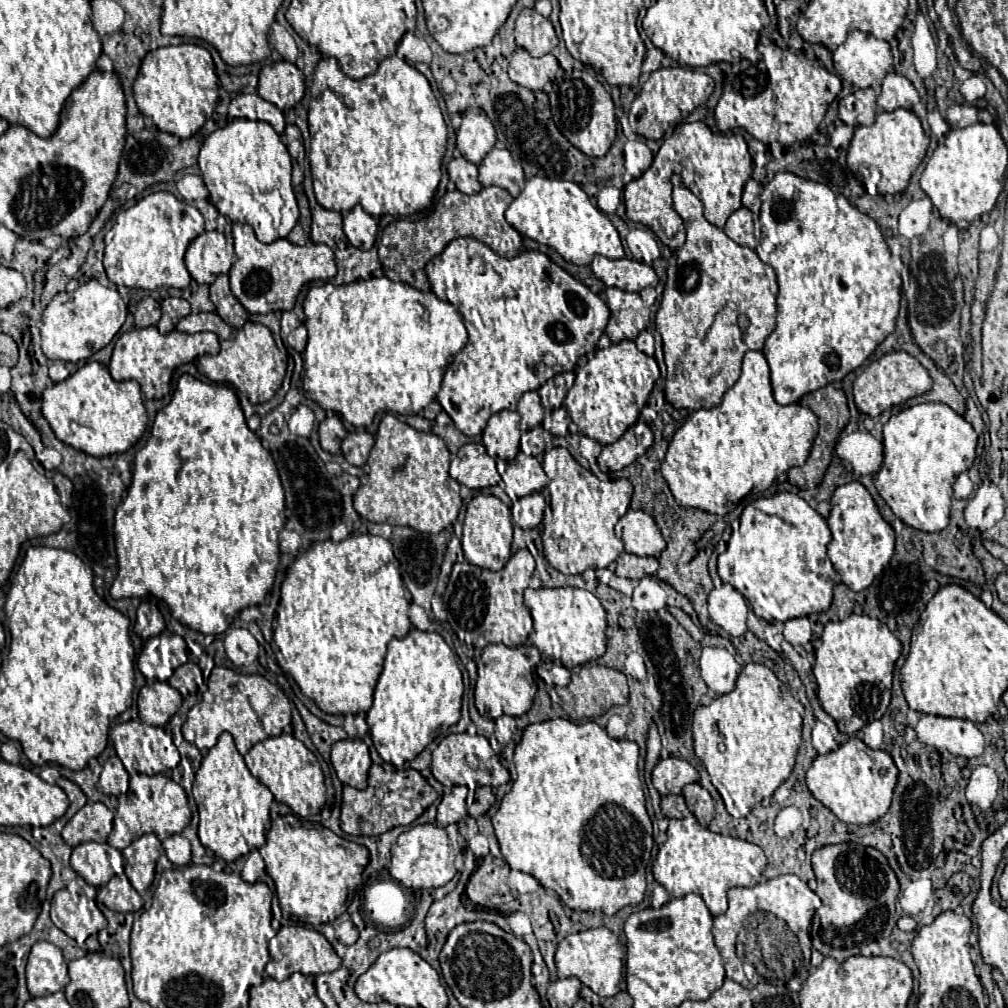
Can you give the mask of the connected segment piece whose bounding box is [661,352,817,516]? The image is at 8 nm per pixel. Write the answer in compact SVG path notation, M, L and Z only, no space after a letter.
M747 352L743 358L743 372L735 386L731 386L721 406L711 410L697 410L693 412L685 424L675 432L665 462L661 464L661 474L667 480L677 504L699 508L711 514L727 514L727 506L739 504L753 488L769 488L775 478L783 472L789 472L793 466L803 466L813 440L817 434L817 420L815 414L805 406L781 406L773 398L771 380L769 380L769 366L765 362L763 352Z

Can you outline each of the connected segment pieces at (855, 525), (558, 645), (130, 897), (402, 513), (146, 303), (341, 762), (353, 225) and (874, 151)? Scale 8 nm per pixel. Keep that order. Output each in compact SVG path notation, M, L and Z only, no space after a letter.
M849 482L835 490L831 498L831 514L827 524L833 540L829 544L829 558L841 576L841 582L851 590L865 590L889 564L895 550L895 532L881 518L877 504L861 482Z
M527 588L525 606L533 616L533 634L531 642L545 654L549 660L573 668L591 660L597 660L605 654L605 610L597 596L581 588Z
M125 874L113 876L105 886L101 886L97 890L97 900L115 912L137 912L143 908L140 894L131 888L131 882Z
M385 414L367 464L371 468L369 480L355 492L355 510L363 518L411 526L427 534L437 534L455 522L461 510L459 482L449 476L449 450L435 434L417 432L393 414Z
M151 296L143 298L137 306L135 312L135 328L145 328L145 326L155 326L161 318L161 306L157 300L153 300Z
M347 738L335 742L331 750L331 762L343 784L359 790L367 788L367 772L371 766L371 756L363 740Z
M355 206L353 210L349 210L349 214L343 218L343 226L349 242L355 248L361 248L361 250L373 248L377 238L377 222L361 206Z
M897 108L893 112L881 112L875 118L873 126L857 126L851 146L846 150L846 161L853 176L863 184L866 192L877 194L901 194L911 174L923 162L929 148L929 136L921 128L919 118L905 108Z

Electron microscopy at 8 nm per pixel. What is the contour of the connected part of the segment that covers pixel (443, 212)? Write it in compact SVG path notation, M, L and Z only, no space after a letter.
M499 186L483 188L479 194L463 194L459 190L447 192L435 204L433 212L419 222L411 220L395 220L383 230L381 246L379 246L379 260L383 264L385 276L391 282L405 282L417 290L431 290L431 284L425 274L425 264L439 256L445 246L463 236L471 236L483 244L487 244L495 254L503 258L513 258L521 250L521 234L505 222L505 210L509 206L511 194Z

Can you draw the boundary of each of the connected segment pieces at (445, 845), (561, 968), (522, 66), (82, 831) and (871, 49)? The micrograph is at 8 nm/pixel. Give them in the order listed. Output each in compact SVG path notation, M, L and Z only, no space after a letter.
M421 824L413 826L411 830L403 832L397 842L391 846L391 862L389 872L391 876L411 890L419 888L439 888L447 884L455 876L455 856L463 850L463 842L455 824L447 828L439 828L435 824Z
M609 928L581 930L577 934L569 934L559 942L555 964L559 978L575 976L597 996L615 996L619 992L619 980L623 972L623 946Z
M517 48L509 64L509 78L519 86L531 90L543 90L543 86L555 78L557 70L559 70L559 62L553 54L533 58L527 50Z
M87 802L63 828L63 840L75 848L81 842L107 842L113 830L113 814L103 802Z
M855 30L833 52L833 62L839 78L855 88L881 90L881 82L887 72L893 70L891 48L885 40L873 34Z

